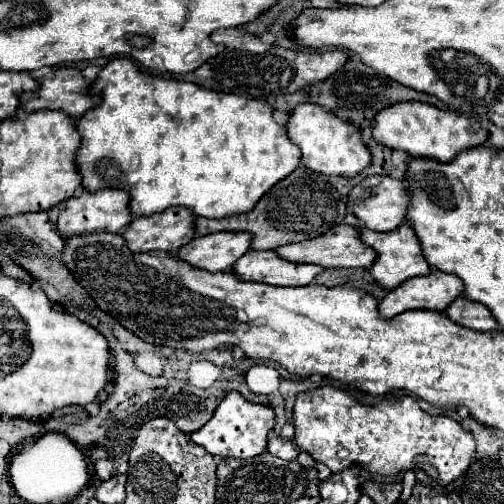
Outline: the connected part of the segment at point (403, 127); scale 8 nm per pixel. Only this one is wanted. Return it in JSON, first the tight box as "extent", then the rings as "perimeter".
{"extent":[373,100,487,162],"perimeter":[[[409,100],[405,104],[385,108],[385,112],[379,112],[375,116],[373,138],[387,148],[399,148],[411,156],[425,156],[449,162],[459,152],[483,144],[487,140],[487,130],[473,116],[465,116],[455,110],[439,110],[433,104]]]}

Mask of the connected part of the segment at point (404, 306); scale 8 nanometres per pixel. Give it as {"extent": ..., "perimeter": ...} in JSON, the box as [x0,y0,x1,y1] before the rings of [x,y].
{"extent":[379,270,463,318],"perimeter":[[[431,270],[431,274],[409,278],[393,288],[379,302],[379,314],[383,318],[393,318],[413,308],[443,312],[447,304],[451,304],[461,294],[463,284],[457,276],[445,274],[441,270]]]}

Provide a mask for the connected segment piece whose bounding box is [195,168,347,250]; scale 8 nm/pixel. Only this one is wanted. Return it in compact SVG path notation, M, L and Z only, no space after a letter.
M295 168L293 174L277 182L247 214L229 216L221 220L197 216L195 234L205 236L213 232L249 232L253 234L253 242L251 242L253 250L273 250L285 244L317 238L325 234L329 228L341 224L345 214L347 214L345 196L337 192L337 188L329 182L329 176L311 172L307 168Z

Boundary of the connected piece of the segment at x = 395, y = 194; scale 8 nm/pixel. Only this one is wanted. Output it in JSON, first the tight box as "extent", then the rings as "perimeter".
{"extent":[347,176,407,232],"perimeter":[[[367,176],[361,184],[357,184],[349,196],[347,196],[347,208],[361,220],[363,228],[375,230],[375,232],[389,232],[397,228],[401,222],[405,222],[405,208],[407,208],[407,196],[405,196],[405,180],[393,180],[389,176]]]}

